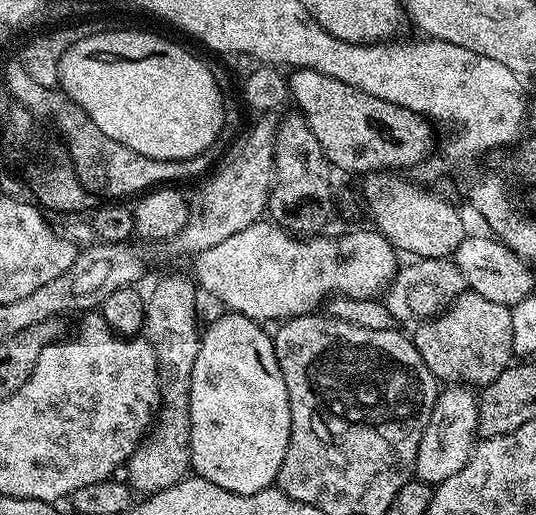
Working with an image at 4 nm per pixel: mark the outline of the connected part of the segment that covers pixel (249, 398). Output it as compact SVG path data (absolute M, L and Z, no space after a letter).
M224 313L221 319L214 320L209 329L207 327L206 332L200 340L198 361L194 361L192 381L190 383L190 447L192 449L192 471L199 478L210 481L230 493L238 493L239 495L253 495L259 491L265 491L267 487L273 486L279 480L282 461L286 457L286 449L290 441L290 433L292 432L288 390L286 389L284 374L278 365L276 345L273 336L269 332L267 335L260 327L263 326L257 320L235 313Z

